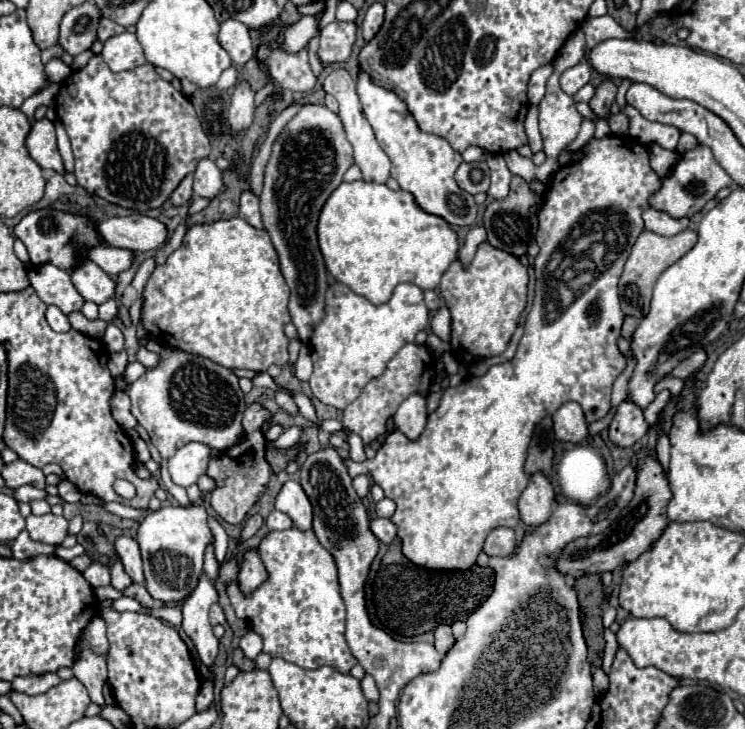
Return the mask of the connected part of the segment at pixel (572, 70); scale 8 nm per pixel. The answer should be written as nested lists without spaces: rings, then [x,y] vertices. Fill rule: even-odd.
[[[579,63],[579,65],[575,65],[575,67],[569,67],[569,69],[565,69],[563,75],[559,77],[561,89],[563,89],[567,95],[573,95],[573,93],[579,91],[583,85],[587,85],[589,75],[591,75],[591,67],[589,67],[587,63]]]

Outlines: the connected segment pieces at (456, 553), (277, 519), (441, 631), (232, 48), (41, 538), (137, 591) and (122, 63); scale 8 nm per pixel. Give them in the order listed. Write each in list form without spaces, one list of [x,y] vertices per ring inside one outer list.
[[[609,135],[609,137],[603,137],[603,139],[593,137],[583,147],[583,159],[559,167],[559,171],[547,183],[543,205],[541,205],[541,211],[539,211],[539,227],[537,227],[535,239],[537,239],[541,251],[535,257],[535,265],[533,265],[535,267],[535,277],[537,277],[535,299],[533,299],[533,307],[531,307],[531,311],[525,319],[525,335],[519,341],[519,349],[517,349],[515,357],[507,363],[493,365],[483,377],[471,377],[471,379],[463,381],[459,387],[447,387],[443,397],[441,397],[441,403],[439,403],[437,411],[433,411],[429,415],[427,427],[425,427],[423,435],[417,441],[409,441],[399,429],[395,429],[393,433],[389,433],[385,445],[381,445],[377,455],[363,463],[365,469],[369,469],[369,475],[373,477],[373,481],[377,485],[381,485],[381,489],[385,491],[385,497],[389,497],[397,503],[397,511],[391,517],[391,521],[399,527],[399,537],[403,541],[405,557],[411,559],[413,563],[417,563],[419,567],[427,567],[427,569],[469,569],[471,565],[475,565],[475,559],[481,553],[483,541],[485,541],[485,537],[489,535],[491,529],[501,527],[501,525],[503,527],[515,527],[519,523],[517,499],[521,497],[523,489],[529,483],[529,477],[525,475],[523,465],[525,465],[527,447],[529,447],[529,441],[531,441],[531,435],[533,435],[533,429],[535,429],[537,421],[541,421],[543,417],[553,415],[567,401],[575,401],[583,407],[587,423],[593,423],[593,421],[605,417],[607,411],[611,409],[609,397],[611,397],[613,381],[625,369],[625,357],[617,347],[617,339],[621,337],[621,325],[623,325],[623,319],[625,319],[625,315],[619,307],[617,283],[619,283],[619,275],[623,271],[623,265],[629,257],[629,251],[631,251],[633,243],[637,241],[637,237],[645,229],[641,213],[651,207],[649,199],[657,193],[657,187],[661,187],[661,177],[649,167],[647,147],[641,145],[639,141],[627,137],[627,135]]]
[[[271,511],[267,521],[265,521],[265,525],[267,525],[269,531],[283,531],[283,529],[293,527],[293,521],[285,513],[281,513],[281,511]]]
[[[439,625],[433,633],[435,633],[435,649],[445,655],[449,651],[449,647],[455,643],[455,639],[451,635],[451,627],[449,625]]]
[[[227,19],[225,23],[221,23],[219,43],[231,55],[235,65],[245,65],[255,55],[249,29],[241,21]]]
[[[29,515],[27,517],[27,531],[33,541],[47,543],[47,545],[61,545],[67,537],[67,519],[63,515]]]
[[[133,583],[133,585],[127,587],[127,589],[123,589],[123,595],[133,597],[135,601],[139,601],[143,607],[149,607],[149,609],[159,609],[159,607],[163,605],[163,603],[159,603],[157,599],[153,599],[143,585],[137,585],[137,583]]]
[[[121,33],[109,37],[103,43],[103,51],[99,53],[111,71],[131,71],[139,65],[145,65],[143,47],[133,33]]]

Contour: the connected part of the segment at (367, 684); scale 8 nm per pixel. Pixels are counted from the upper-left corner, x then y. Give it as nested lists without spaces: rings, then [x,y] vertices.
[[[366,674],[360,683],[363,694],[367,700],[377,702],[379,700],[379,691],[373,677],[371,677],[369,674]]]

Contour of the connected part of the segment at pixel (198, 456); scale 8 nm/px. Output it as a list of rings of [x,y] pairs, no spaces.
[[[205,443],[183,445],[169,459],[171,479],[181,487],[189,487],[189,485],[197,483],[197,479],[207,471],[209,459],[211,459],[211,447],[209,445],[205,445]]]

